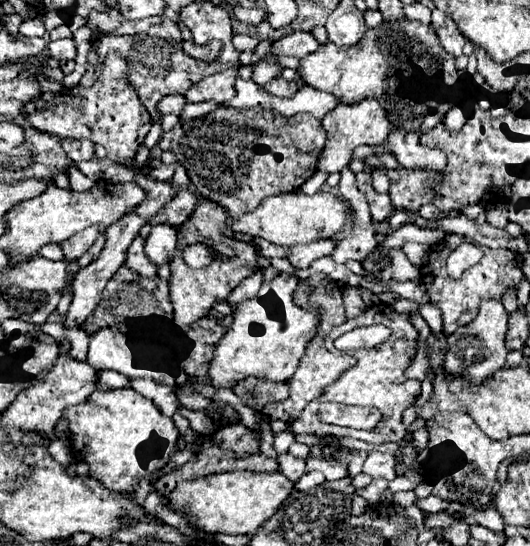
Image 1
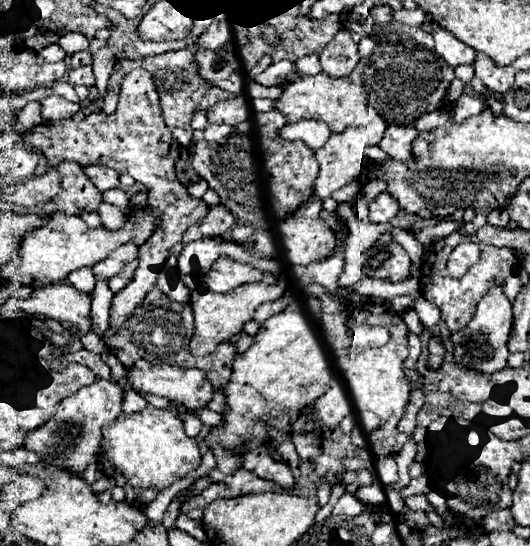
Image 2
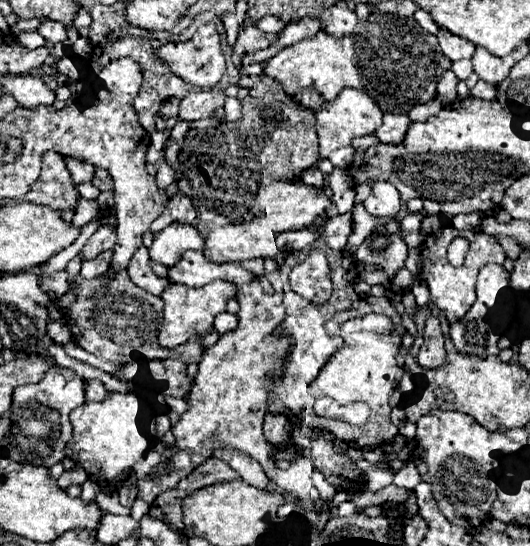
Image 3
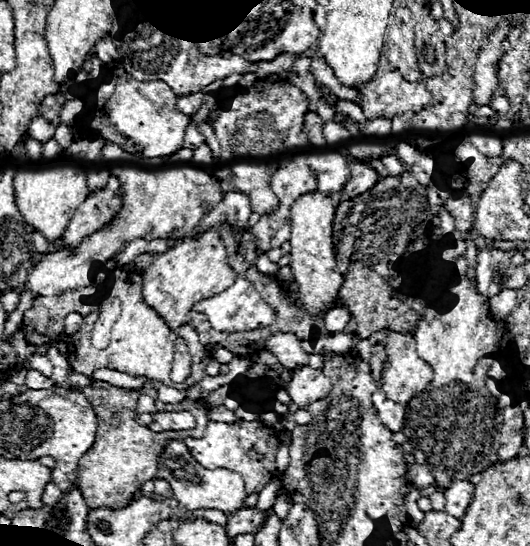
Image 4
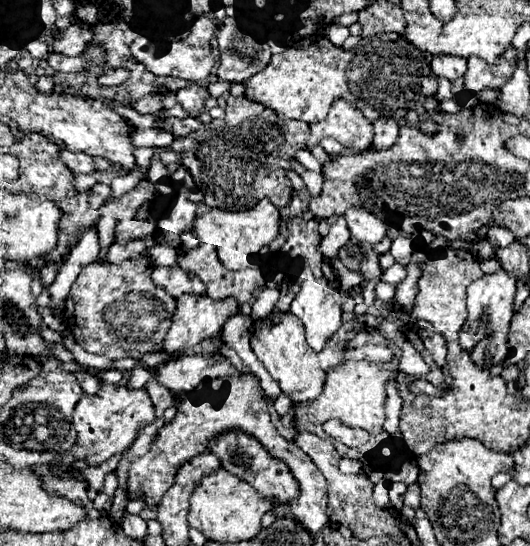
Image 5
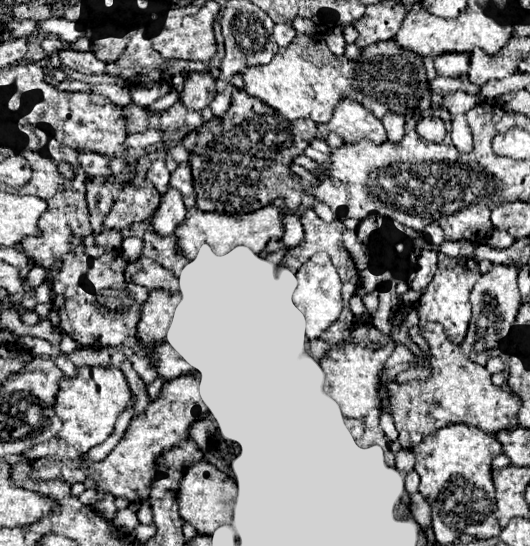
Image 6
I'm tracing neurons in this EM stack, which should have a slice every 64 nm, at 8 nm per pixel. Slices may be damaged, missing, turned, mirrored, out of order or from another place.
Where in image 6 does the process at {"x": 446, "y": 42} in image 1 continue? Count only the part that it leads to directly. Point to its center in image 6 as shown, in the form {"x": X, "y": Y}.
{"x": 450, "y": 65}

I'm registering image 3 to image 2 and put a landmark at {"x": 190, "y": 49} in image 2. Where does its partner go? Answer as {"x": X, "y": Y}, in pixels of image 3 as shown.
{"x": 168, "y": 39}

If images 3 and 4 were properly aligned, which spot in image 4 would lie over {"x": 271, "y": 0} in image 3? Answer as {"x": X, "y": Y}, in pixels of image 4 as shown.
{"x": 527, "y": 303}

